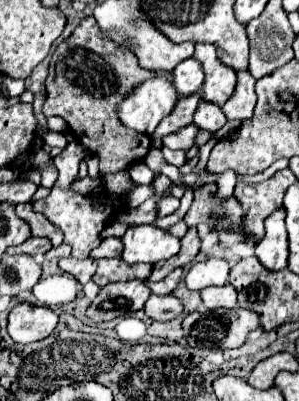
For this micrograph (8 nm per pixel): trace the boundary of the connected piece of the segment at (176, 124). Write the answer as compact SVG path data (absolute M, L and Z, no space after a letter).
M196 93L194 97L182 97L182 99L174 105L172 113L170 113L168 117L164 117L164 119L162 119L162 123L160 123L160 125L158 125L158 129L156 129L156 135L178 133L178 131L180 131L180 129L184 129L186 125L190 125L190 123L192 123L194 109L198 107L198 103L200 103L198 93Z

